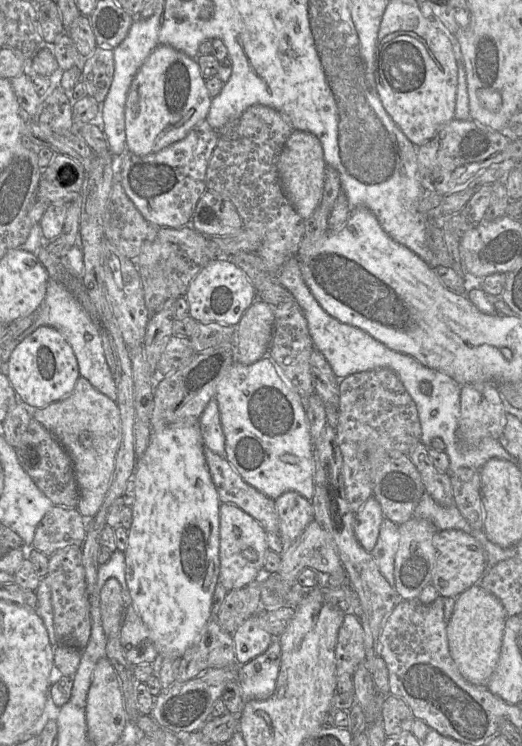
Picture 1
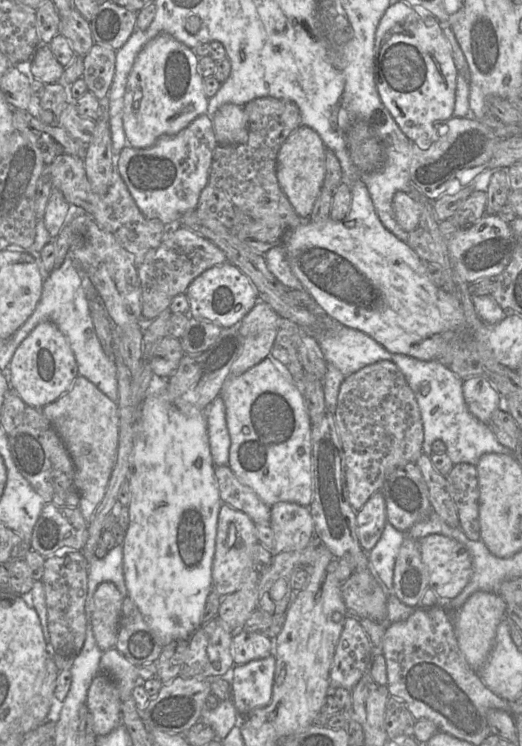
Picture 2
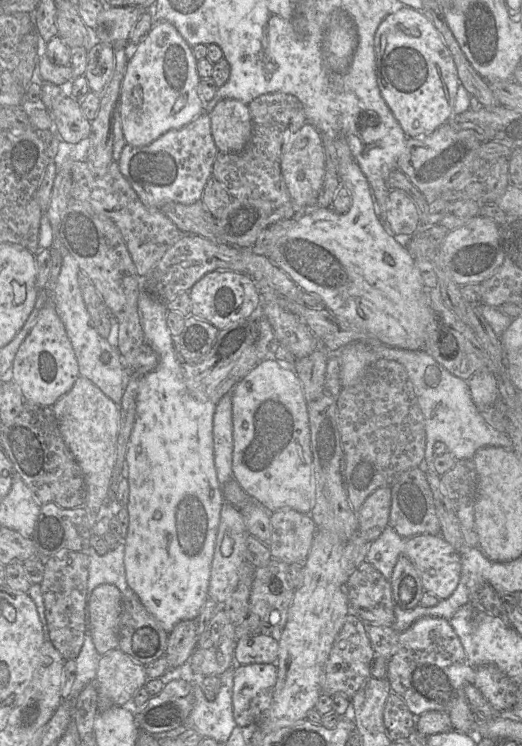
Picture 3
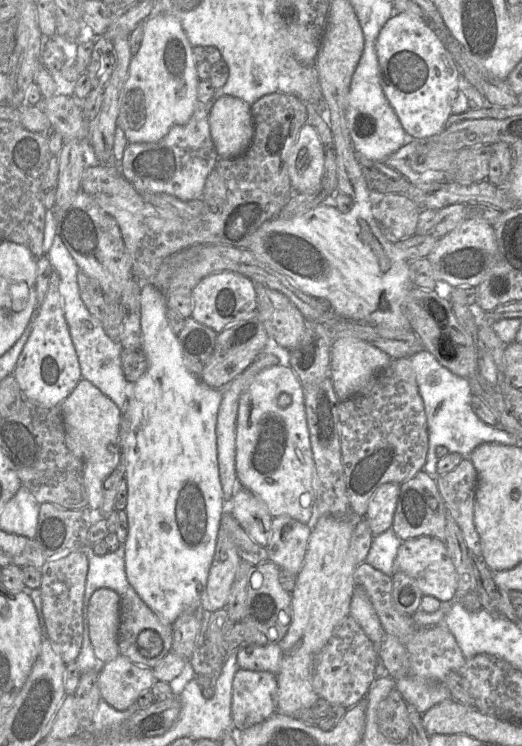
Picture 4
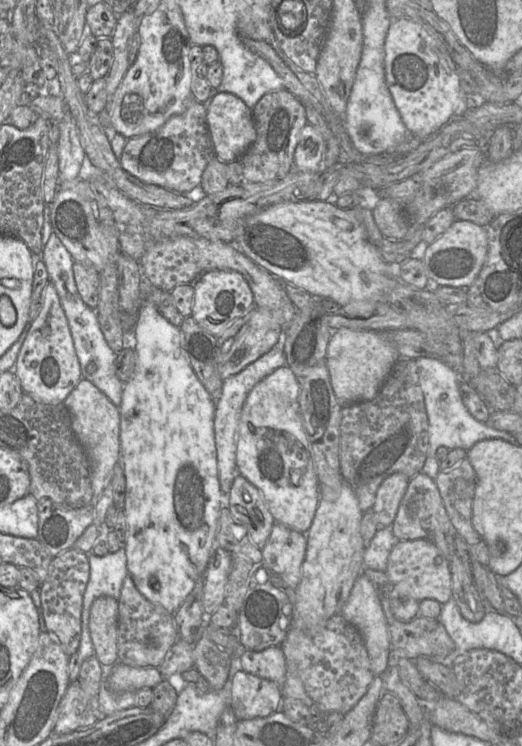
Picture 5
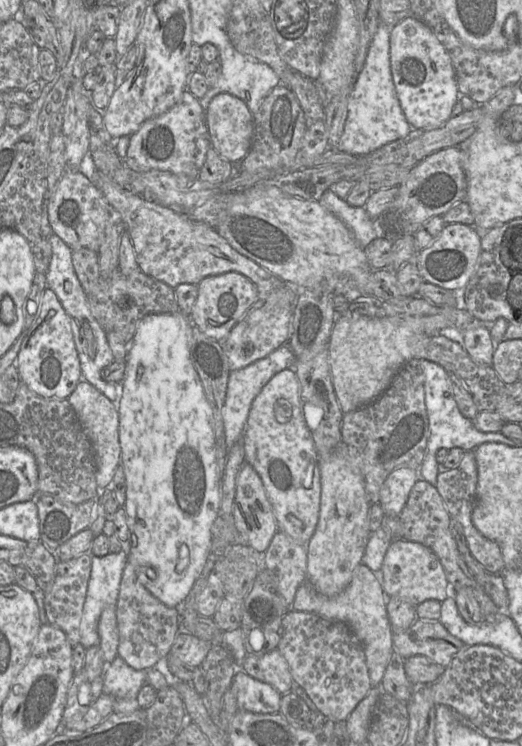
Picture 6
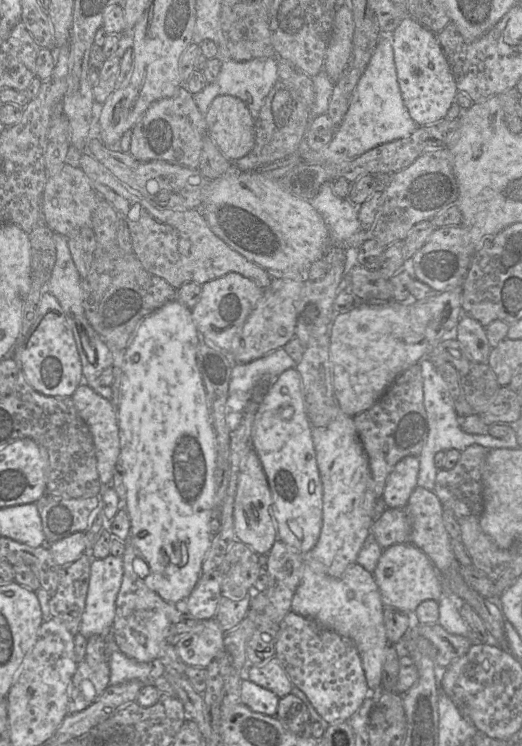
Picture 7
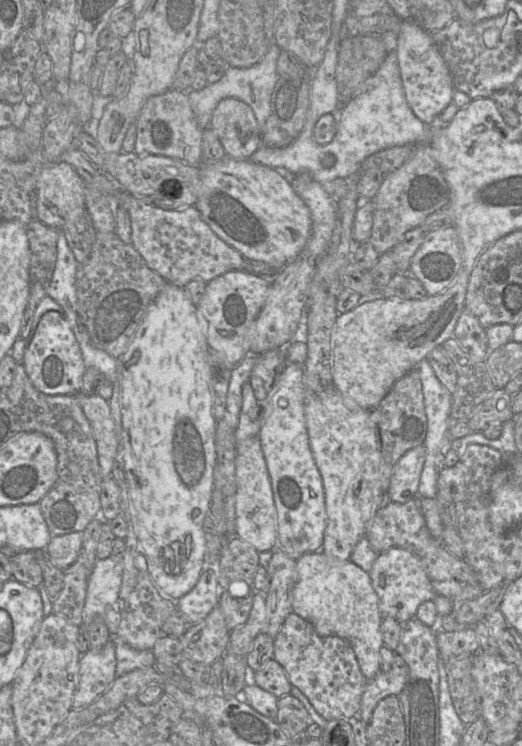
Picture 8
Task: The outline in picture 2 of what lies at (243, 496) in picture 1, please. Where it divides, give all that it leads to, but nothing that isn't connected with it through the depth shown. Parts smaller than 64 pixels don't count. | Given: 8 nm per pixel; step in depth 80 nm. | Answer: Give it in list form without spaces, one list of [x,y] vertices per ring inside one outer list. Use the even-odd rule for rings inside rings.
[[[229,465],[215,466],[221,501],[247,514],[255,524],[270,524],[271,507],[244,485]]]

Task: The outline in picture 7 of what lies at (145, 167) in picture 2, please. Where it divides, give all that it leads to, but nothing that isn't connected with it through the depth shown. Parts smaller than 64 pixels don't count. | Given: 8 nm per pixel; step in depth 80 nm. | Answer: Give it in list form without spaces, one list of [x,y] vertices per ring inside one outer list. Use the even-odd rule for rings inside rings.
[[[186,86],[176,94],[153,102],[132,129],[129,153],[137,160],[160,160],[190,169],[199,168],[203,144],[208,135],[205,115]]]

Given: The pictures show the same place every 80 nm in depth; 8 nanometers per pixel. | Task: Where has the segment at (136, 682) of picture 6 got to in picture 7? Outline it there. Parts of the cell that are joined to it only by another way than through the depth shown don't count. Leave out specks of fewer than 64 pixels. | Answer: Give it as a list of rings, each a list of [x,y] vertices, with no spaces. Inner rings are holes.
[[[118,649],[108,654],[110,666],[110,685],[117,685],[129,680],[139,680],[151,683],[152,678],[158,673],[158,661],[139,662],[126,656]]]

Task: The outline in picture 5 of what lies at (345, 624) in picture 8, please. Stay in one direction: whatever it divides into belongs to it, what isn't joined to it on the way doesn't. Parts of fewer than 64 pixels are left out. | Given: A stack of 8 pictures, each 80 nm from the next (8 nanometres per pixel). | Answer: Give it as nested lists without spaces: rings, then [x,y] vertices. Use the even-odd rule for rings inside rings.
[[[361,573],[356,579],[340,614],[358,629],[363,637],[373,674],[382,676],[389,667],[388,659],[392,647],[387,621],[378,594],[371,581],[364,574]]]

